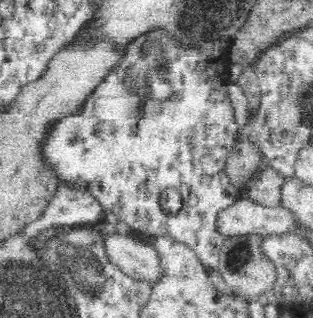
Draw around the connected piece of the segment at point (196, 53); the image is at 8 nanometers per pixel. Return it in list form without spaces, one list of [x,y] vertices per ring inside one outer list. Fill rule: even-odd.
[[[160,32],[156,40],[152,40],[152,42],[158,42],[160,46],[159,55],[156,53],[151,54],[140,61],[140,50],[133,48],[127,60],[122,62],[122,66],[118,70],[114,70],[114,73],[106,78],[106,82],[99,86],[94,97],[88,98],[88,102],[84,104],[84,109],[80,114],[72,116],[70,119],[65,119],[53,127],[53,132],[45,143],[45,158],[60,173],[63,184],[92,194],[98,200],[98,203],[102,205],[104,211],[110,210],[110,212],[113,212],[118,220],[124,222],[130,230],[140,230],[140,232],[153,234],[156,237],[168,235],[174,240],[188,245],[197,254],[206,272],[219,272],[219,250],[224,244],[225,236],[220,233],[220,227],[217,225],[218,217],[222,210],[227,209],[241,196],[232,185],[225,170],[227,157],[237,144],[238,130],[240,128],[235,120],[234,109],[226,89],[229,83],[228,67],[230,61],[228,51],[230,46],[225,46],[221,42],[212,42],[212,44],[198,46],[195,49],[184,49],[172,42],[171,36],[164,32]],[[165,189],[175,189],[182,196],[183,207],[176,214],[168,214],[158,205],[159,198]]]

